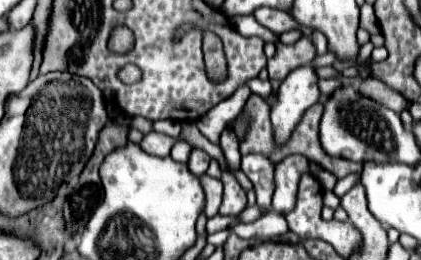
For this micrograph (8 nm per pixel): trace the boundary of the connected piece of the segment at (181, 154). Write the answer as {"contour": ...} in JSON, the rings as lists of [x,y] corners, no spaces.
{"contour":[[[177,142],[171,148],[171,158],[177,160],[177,162],[187,162],[189,160],[189,152],[191,152],[191,146],[187,142]]]}

